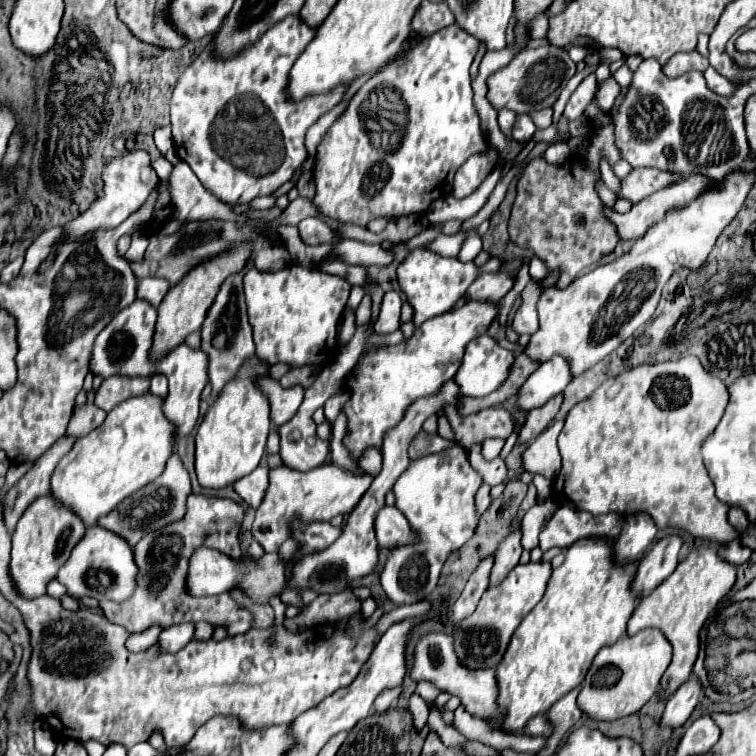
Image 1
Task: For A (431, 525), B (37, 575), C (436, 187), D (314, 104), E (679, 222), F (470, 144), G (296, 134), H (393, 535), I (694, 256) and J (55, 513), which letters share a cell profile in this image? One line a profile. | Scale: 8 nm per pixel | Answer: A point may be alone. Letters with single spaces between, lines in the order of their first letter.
A
B J
C F
D G
E I
H

